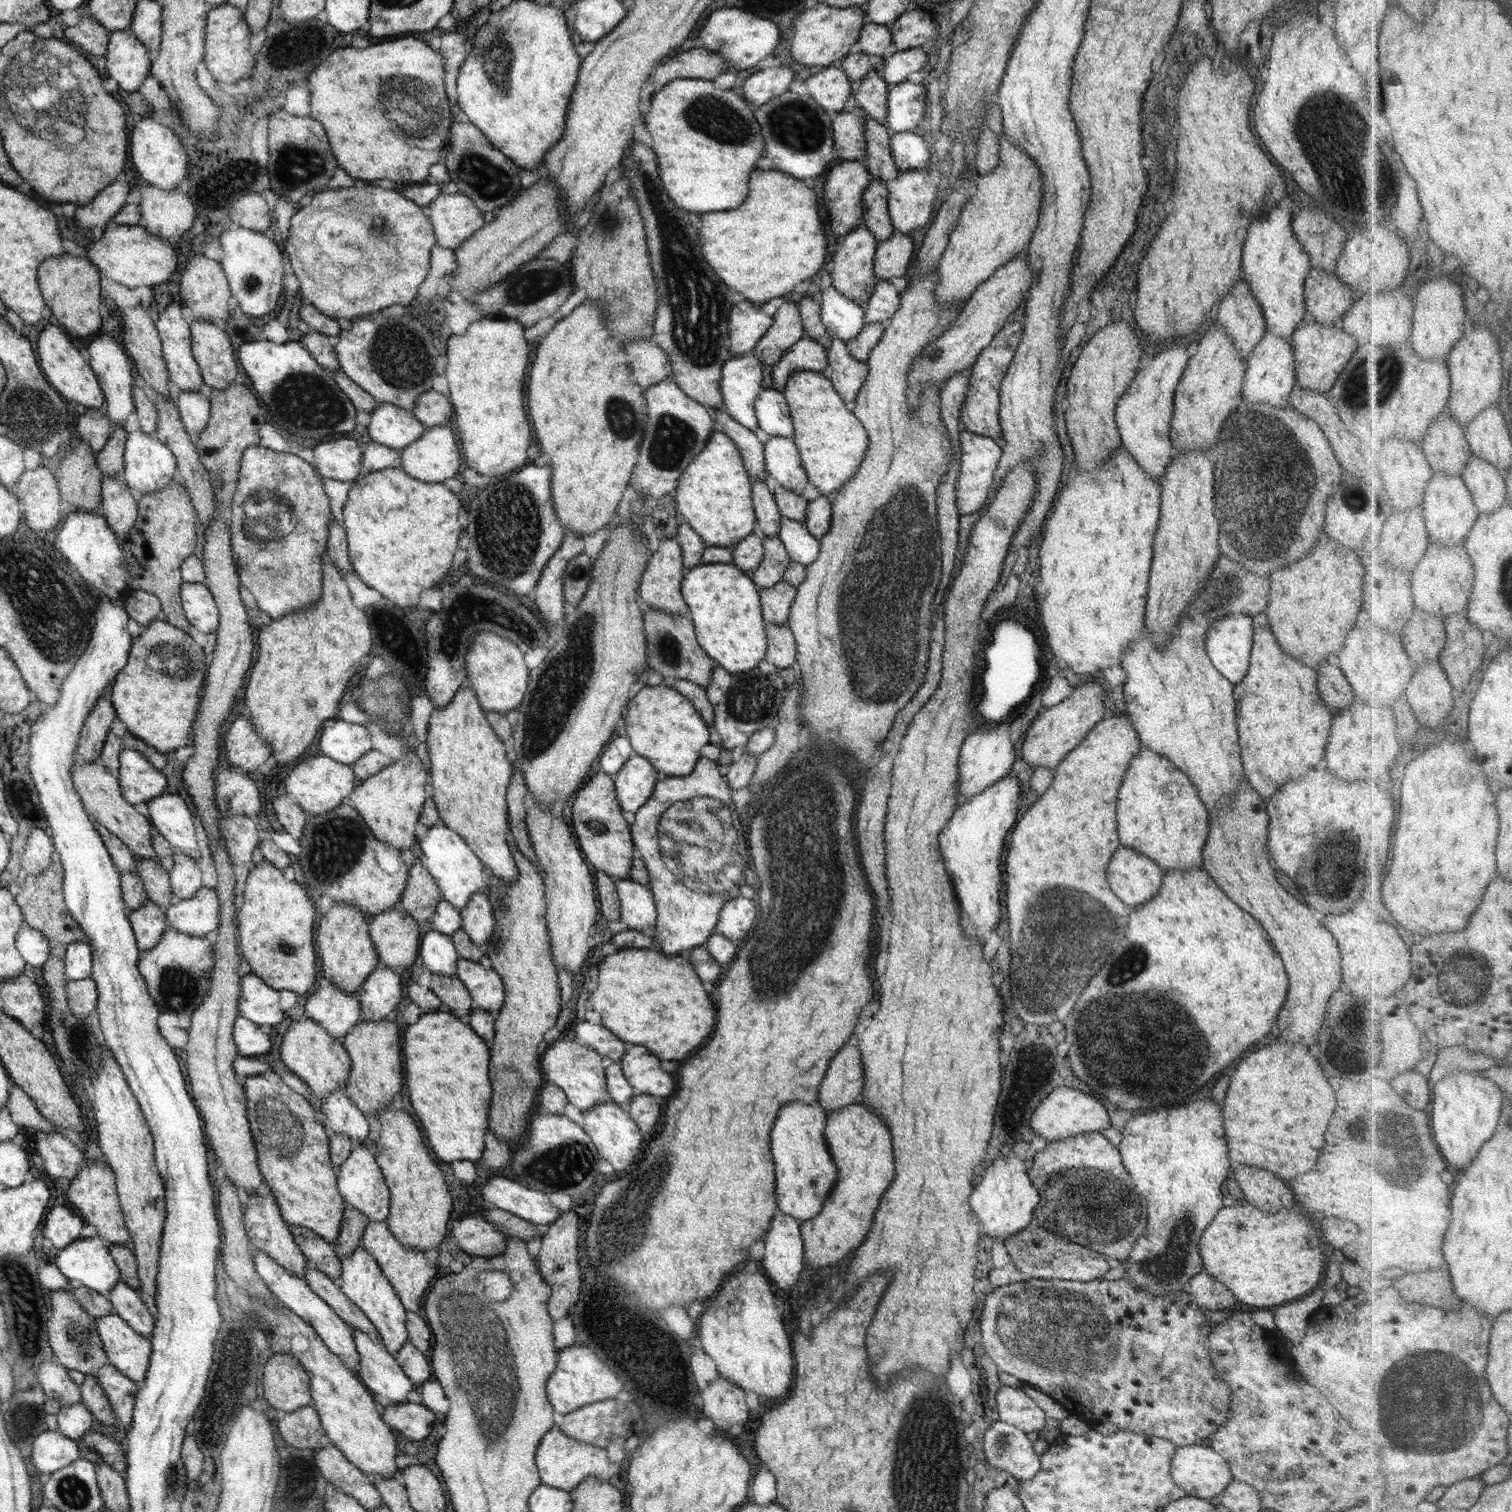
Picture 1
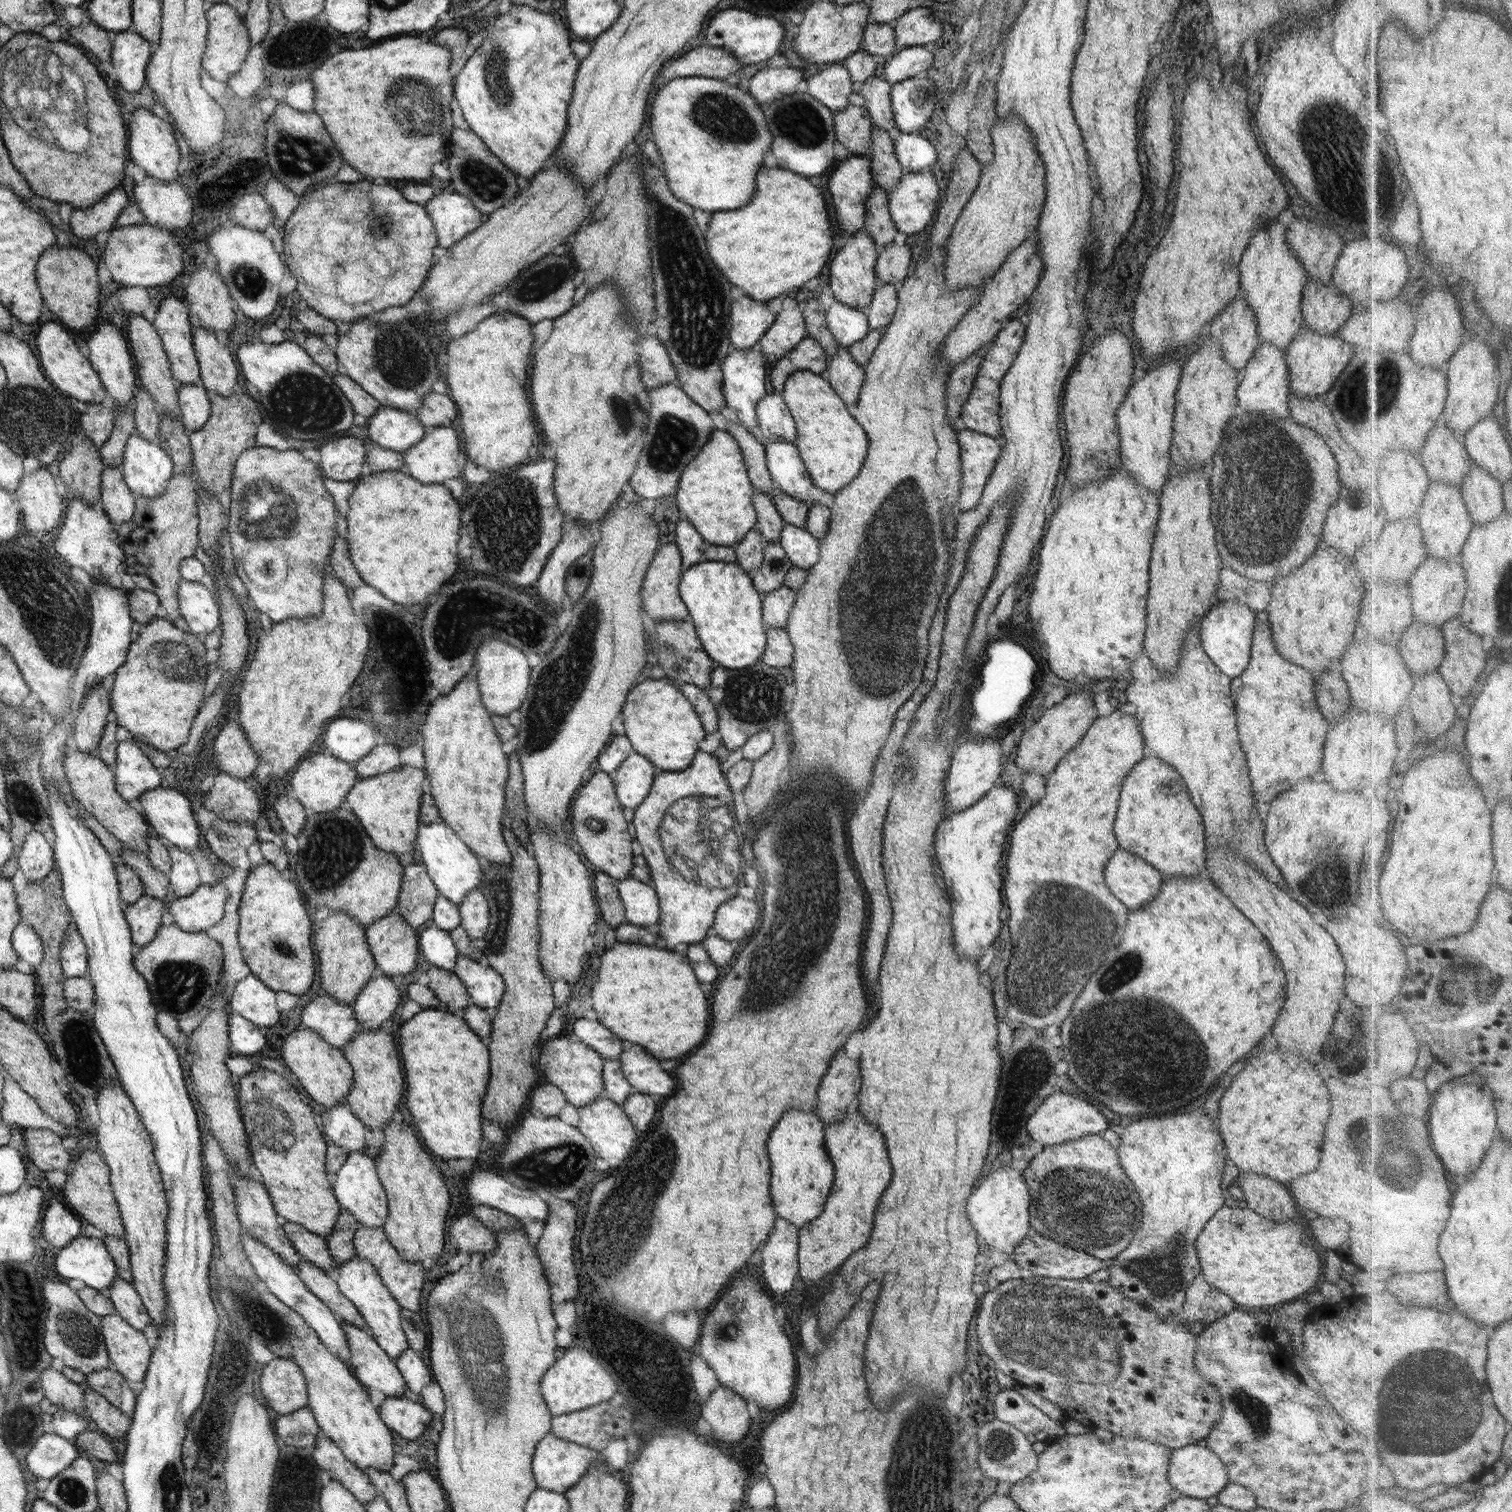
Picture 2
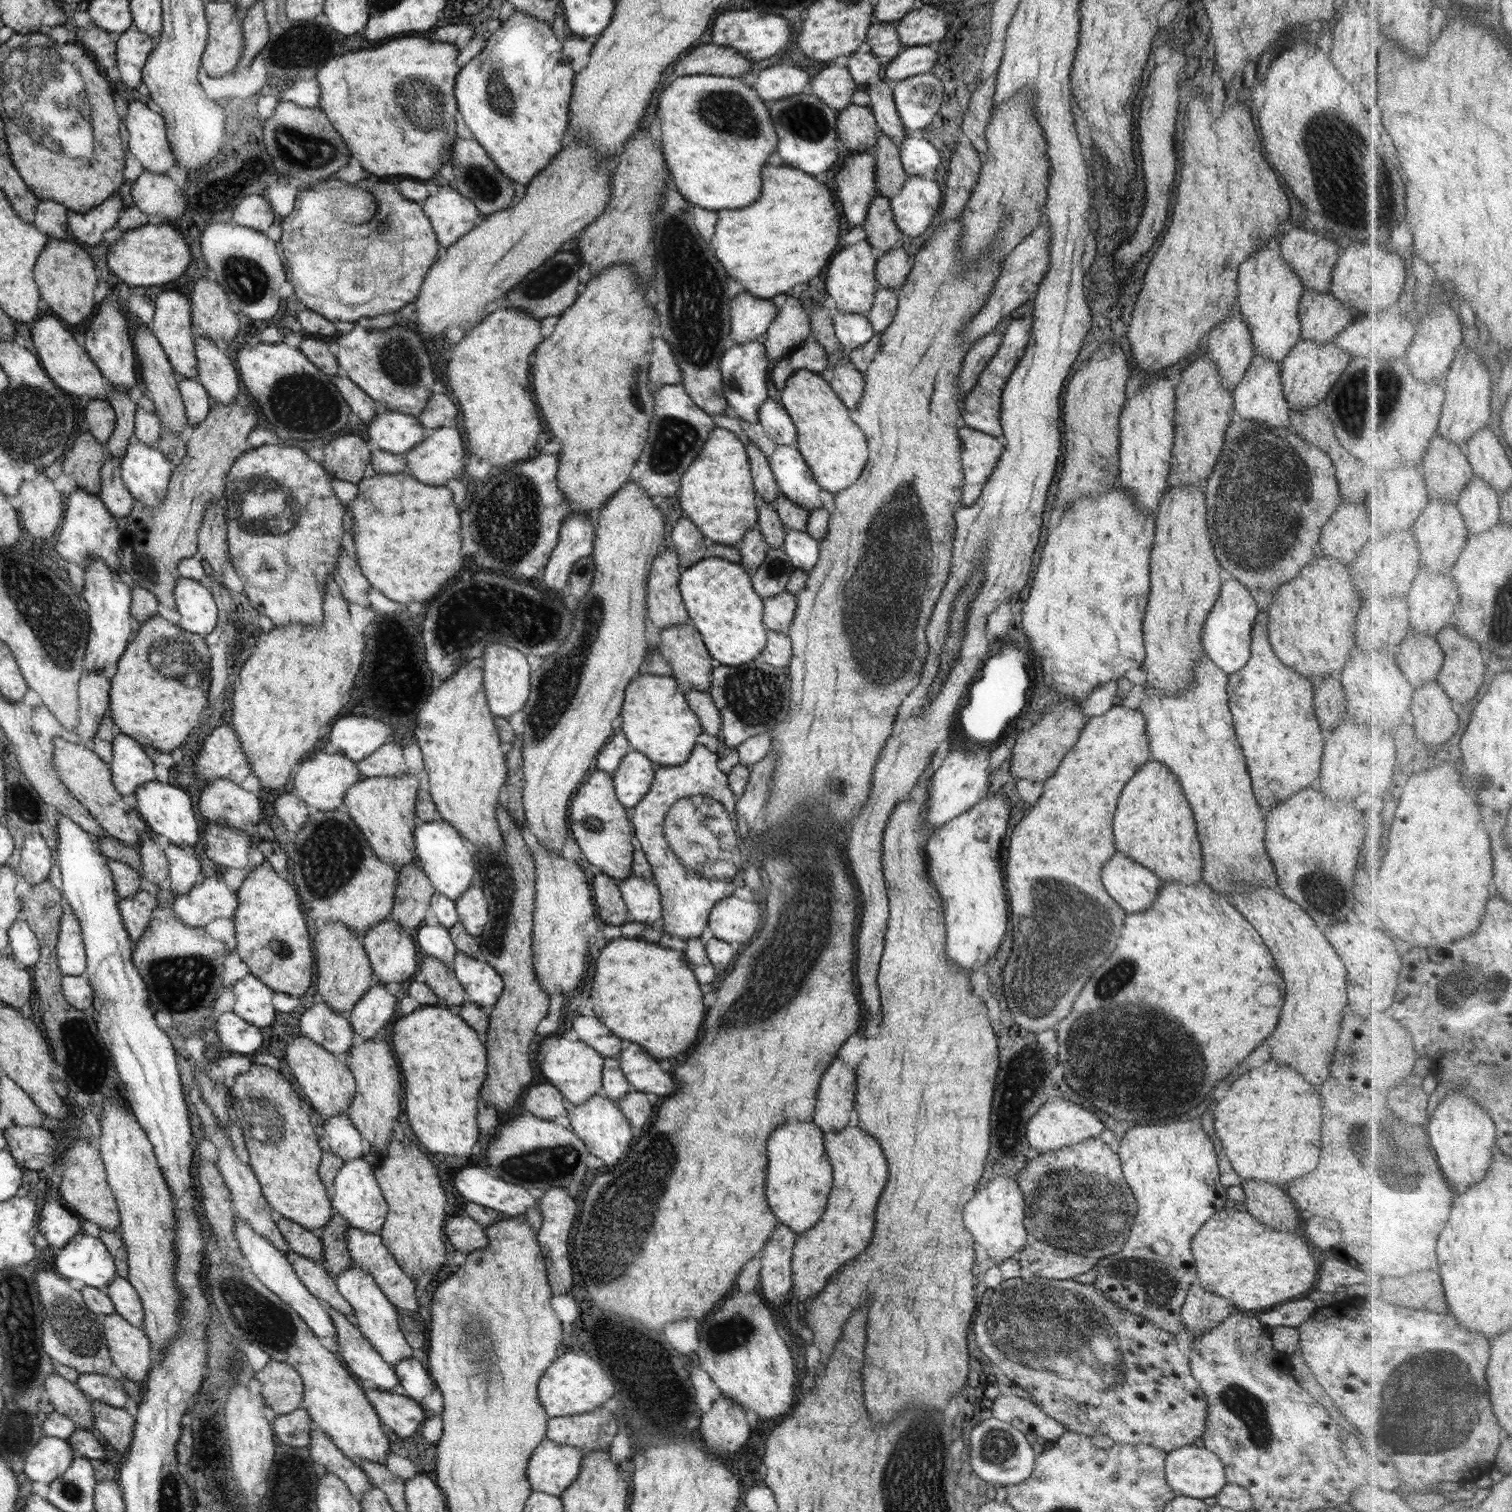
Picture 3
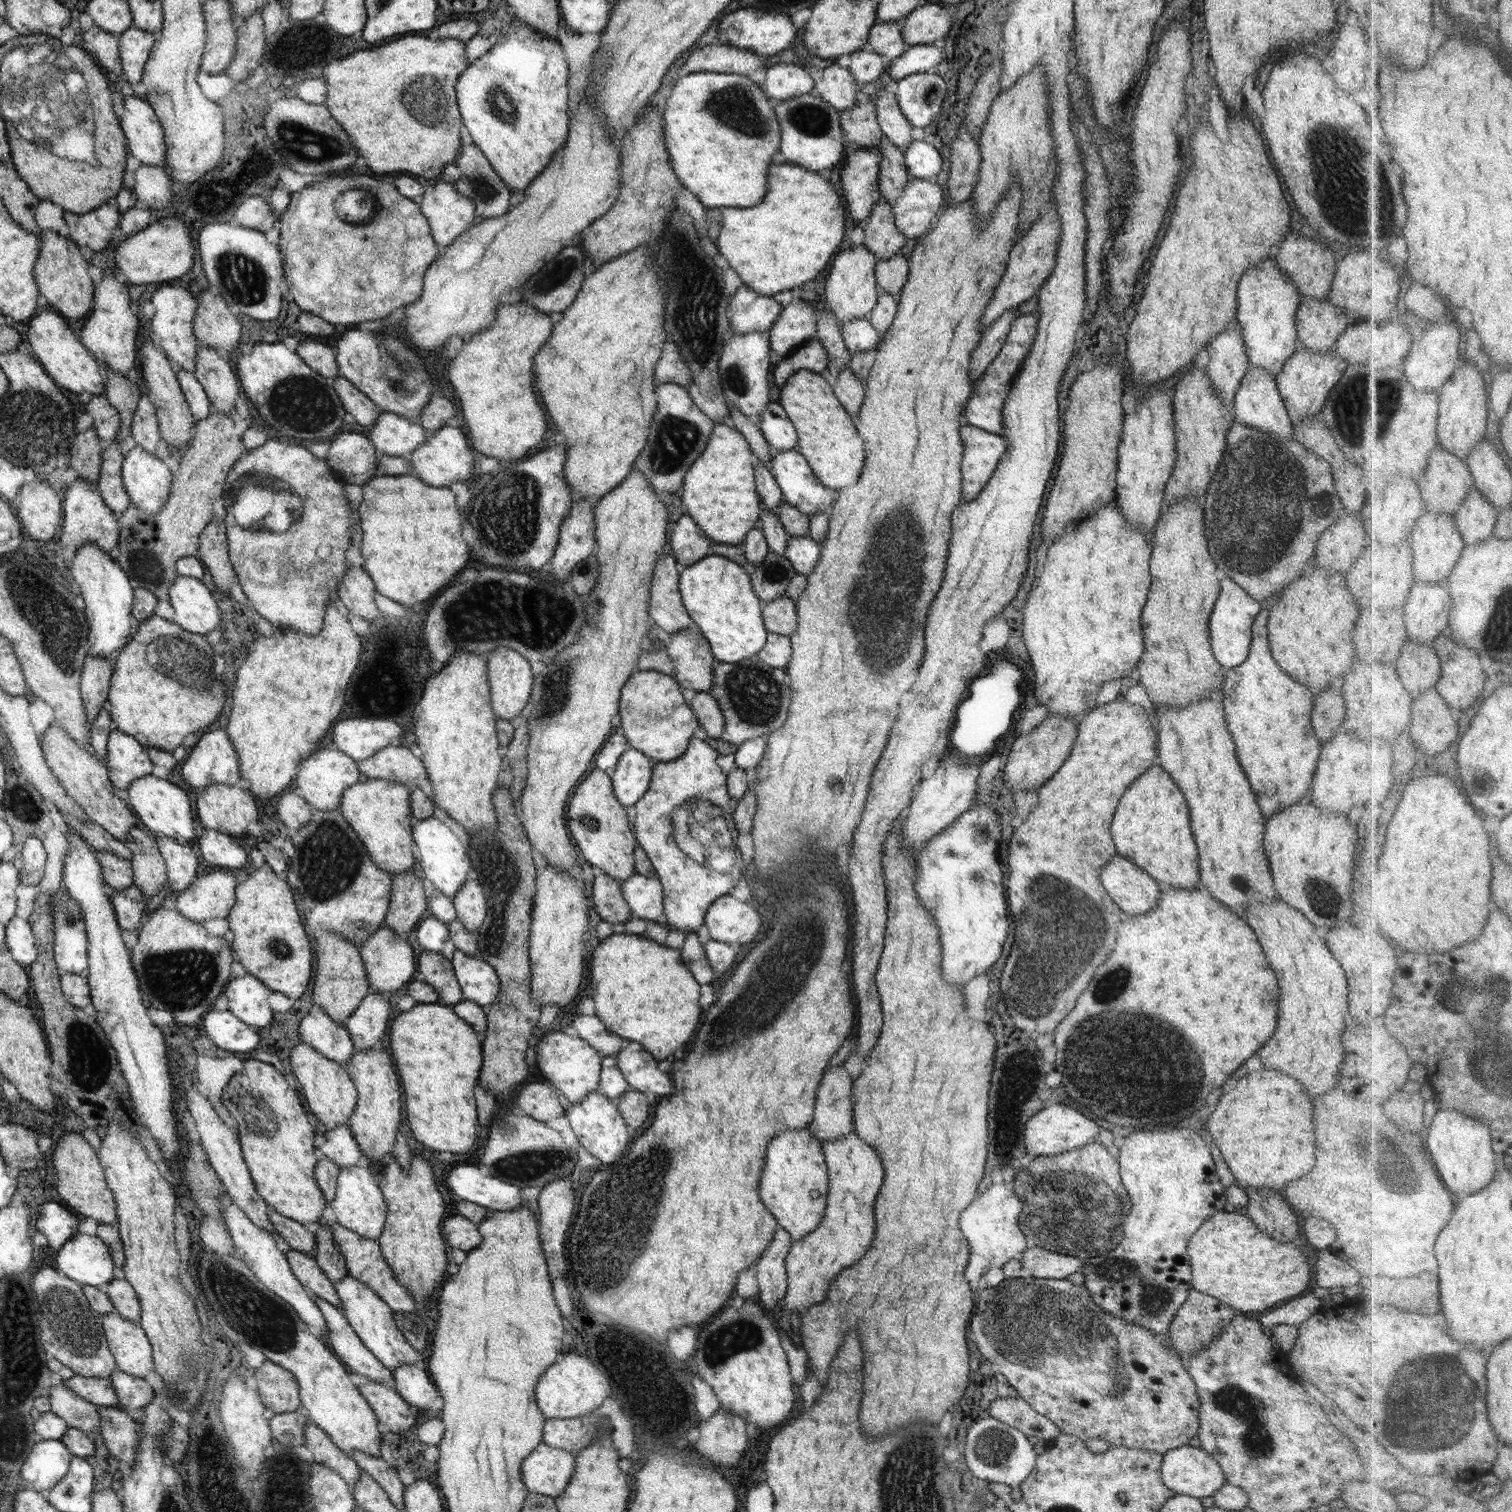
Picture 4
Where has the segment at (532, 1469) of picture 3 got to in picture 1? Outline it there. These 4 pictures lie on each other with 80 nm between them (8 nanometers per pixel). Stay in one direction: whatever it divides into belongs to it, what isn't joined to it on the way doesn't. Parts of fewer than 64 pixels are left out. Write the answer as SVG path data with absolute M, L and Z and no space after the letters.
M557 1427L549 1430L543 1437L542 1444L536 1454L536 1463L541 1477L541 1484L559 1488L560 1490L571 1491L580 1484L585 1478L596 1477L605 1481L615 1481L622 1478L620 1466L610 1462L608 1453L604 1448L592 1446L586 1442L578 1442L570 1438Z

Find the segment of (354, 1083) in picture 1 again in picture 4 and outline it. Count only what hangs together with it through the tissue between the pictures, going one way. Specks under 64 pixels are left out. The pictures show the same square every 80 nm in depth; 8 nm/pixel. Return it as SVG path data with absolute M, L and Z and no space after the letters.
M380 1048L356 1051L344 1067L357 1088L357 1103L348 1125L363 1153L363 1162L376 1163L384 1154L394 1150L394 1140L402 1120L402 1092L398 1074L392 1058L386 1052L380 1052Z

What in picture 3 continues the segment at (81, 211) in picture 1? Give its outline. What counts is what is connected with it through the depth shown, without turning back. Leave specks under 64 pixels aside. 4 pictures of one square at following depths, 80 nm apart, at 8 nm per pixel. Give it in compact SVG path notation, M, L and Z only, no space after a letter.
M116 195L88 212L68 211L67 226L74 234L74 239L98 246L105 240L104 234L118 223L124 210L122 203L120 195Z

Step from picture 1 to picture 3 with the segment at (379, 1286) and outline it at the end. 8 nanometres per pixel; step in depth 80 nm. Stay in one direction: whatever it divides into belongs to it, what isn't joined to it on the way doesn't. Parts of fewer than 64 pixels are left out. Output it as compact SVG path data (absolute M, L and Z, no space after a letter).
M352 1264L350 1269L346 1269L344 1273L335 1277L335 1283L339 1293L354 1307L356 1319L354 1324L366 1335L368 1342L371 1342L386 1362L395 1365L405 1358L412 1358L420 1354L407 1341L406 1335L402 1331L398 1307L383 1293L375 1278L368 1275L368 1271L364 1271L364 1268Z

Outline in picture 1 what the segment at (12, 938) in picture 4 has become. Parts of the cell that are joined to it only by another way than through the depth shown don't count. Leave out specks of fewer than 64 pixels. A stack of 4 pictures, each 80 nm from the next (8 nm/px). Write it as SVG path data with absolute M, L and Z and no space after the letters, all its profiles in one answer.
M30 925L19 930L16 947L30 966L41 967L50 958L50 940Z

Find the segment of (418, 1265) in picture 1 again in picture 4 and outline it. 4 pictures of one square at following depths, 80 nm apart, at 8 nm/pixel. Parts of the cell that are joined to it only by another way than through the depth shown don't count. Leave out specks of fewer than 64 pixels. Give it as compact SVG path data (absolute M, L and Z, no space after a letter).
M337 1222L330 1227L330 1230L337 1248L339 1248L344 1257L348 1276L356 1278L356 1280L363 1282L366 1286L370 1286L394 1312L417 1311L414 1298L412 1298L411 1294L407 1293L407 1290L403 1286L399 1285L399 1282L395 1279L394 1271L388 1267L386 1258L383 1257L382 1247L379 1245L377 1239L362 1238L359 1234L348 1230Z

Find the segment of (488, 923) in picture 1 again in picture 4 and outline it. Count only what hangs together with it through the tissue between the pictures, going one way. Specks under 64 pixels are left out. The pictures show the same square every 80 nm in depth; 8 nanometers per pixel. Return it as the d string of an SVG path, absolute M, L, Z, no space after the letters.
M472 876L452 899L457 912L457 919L462 922L466 930L477 932L480 926L483 926L489 909L486 906L488 901L486 900L482 884L476 882L476 879Z

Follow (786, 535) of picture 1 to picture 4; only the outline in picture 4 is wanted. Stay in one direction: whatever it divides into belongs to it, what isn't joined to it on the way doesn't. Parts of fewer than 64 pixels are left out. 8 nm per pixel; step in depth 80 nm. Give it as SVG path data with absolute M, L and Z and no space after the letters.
M789 534L785 557L792 563L798 574L809 575L819 563L820 543L808 536Z

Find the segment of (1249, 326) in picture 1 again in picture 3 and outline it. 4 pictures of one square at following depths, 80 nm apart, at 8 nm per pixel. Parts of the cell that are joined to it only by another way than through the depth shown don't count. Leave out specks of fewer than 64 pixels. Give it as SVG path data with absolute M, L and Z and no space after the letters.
M1237 306L1222 324L1208 333L1208 348L1205 352L1218 366L1223 385L1234 390L1255 355L1250 327Z

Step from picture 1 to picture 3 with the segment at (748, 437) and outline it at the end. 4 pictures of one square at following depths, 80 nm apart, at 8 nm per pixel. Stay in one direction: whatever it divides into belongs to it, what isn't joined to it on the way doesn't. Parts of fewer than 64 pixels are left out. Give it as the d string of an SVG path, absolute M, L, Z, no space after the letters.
M754 442L748 443L745 447L749 456L754 488L756 488L755 492L758 494L758 499L773 503L781 492L774 480L774 475L769 465L769 458L762 453L758 444Z

